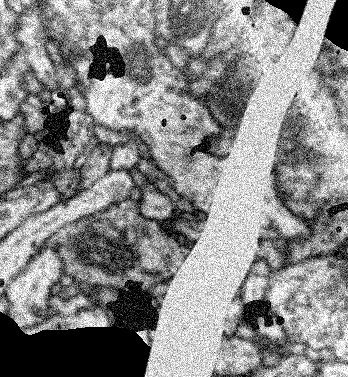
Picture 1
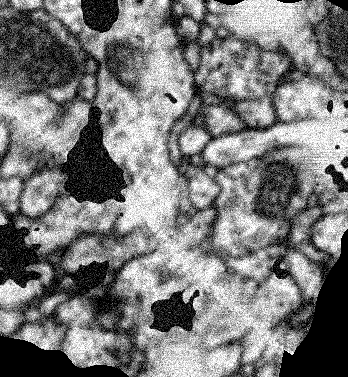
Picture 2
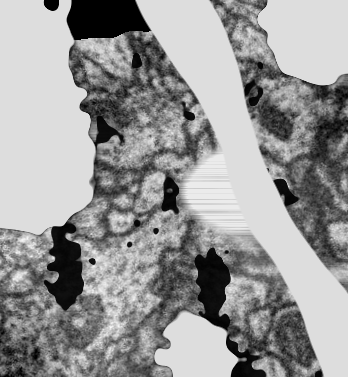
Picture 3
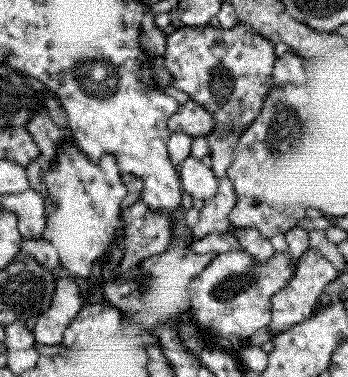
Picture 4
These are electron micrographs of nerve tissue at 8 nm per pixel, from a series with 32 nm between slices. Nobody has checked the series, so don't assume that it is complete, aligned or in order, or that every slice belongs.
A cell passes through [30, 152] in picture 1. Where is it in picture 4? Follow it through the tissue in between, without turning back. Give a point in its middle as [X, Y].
[226, 18]

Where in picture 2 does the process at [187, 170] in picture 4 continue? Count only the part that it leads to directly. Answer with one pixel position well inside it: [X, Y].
[202, 190]

